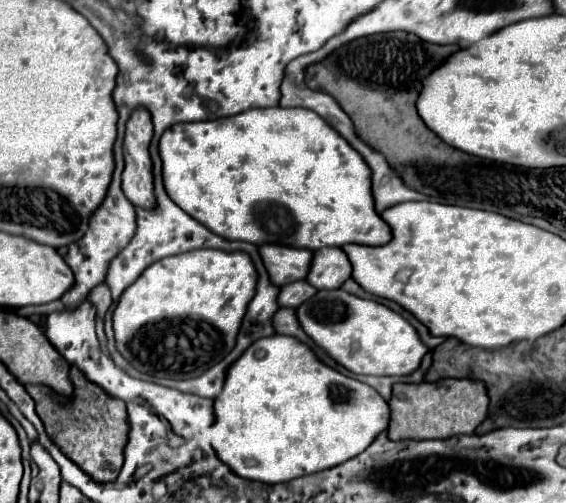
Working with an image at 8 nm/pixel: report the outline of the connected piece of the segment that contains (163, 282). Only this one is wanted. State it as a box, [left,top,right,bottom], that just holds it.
[113,249,255,379]

